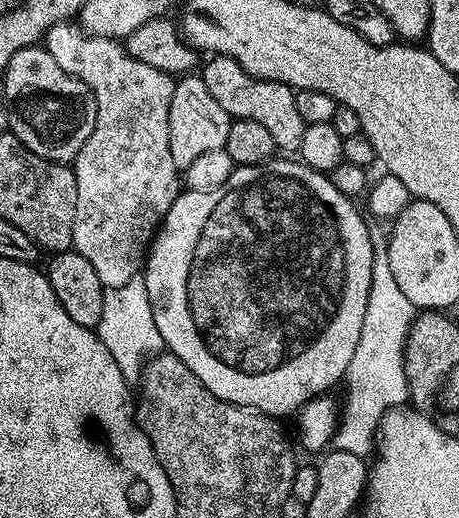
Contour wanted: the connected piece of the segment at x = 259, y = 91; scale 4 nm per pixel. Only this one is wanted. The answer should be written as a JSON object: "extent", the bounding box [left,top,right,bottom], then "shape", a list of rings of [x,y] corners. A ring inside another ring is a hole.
{"extent":[199,54,306,152],"shape":[[[214,54],[208,60],[210,62],[206,66],[204,63],[200,67],[199,77],[203,84],[207,84],[207,92],[211,92],[223,112],[227,112],[230,119],[246,118],[263,124],[263,128],[271,132],[271,140],[275,140],[278,151],[296,152],[299,144],[303,144],[306,124],[303,116],[299,116],[299,107],[295,104],[297,95],[293,87],[251,76],[234,58],[226,54]]]}

